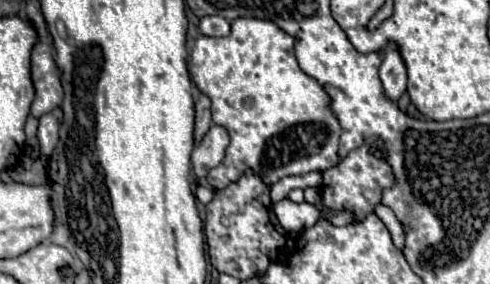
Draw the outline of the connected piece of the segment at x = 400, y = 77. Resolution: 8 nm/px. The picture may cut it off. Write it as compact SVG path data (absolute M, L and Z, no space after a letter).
M388 42L382 54L382 66L380 66L380 80L384 84L384 92L390 100L398 100L406 92L406 64L400 56L400 48L396 42Z

